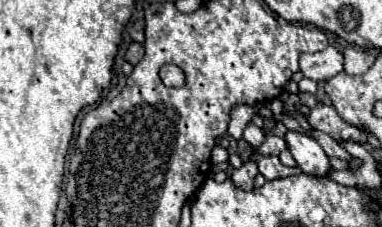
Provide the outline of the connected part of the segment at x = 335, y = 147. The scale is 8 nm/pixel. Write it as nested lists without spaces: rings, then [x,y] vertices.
[[[314,131],[314,133],[308,133],[310,137],[314,137],[320,145],[322,145],[322,149],[326,151],[326,155],[330,155],[332,157],[332,153],[338,157],[338,159],[344,159],[344,161],[352,161],[352,155],[346,151],[346,149],[342,149],[330,135],[326,135],[326,133],[322,133],[322,131]]]

